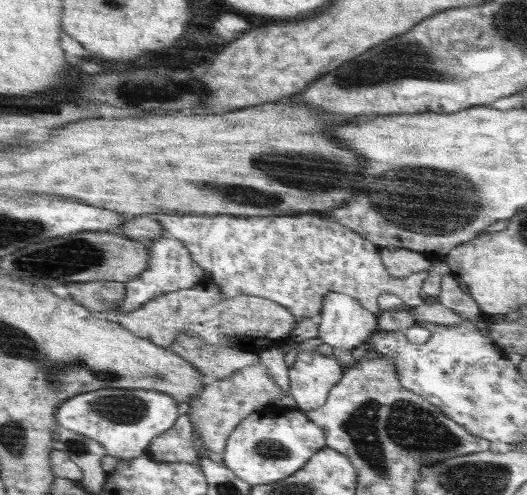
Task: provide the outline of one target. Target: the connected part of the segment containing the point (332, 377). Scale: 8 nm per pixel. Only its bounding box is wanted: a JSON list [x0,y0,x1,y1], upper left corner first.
[288,354,344,414]

